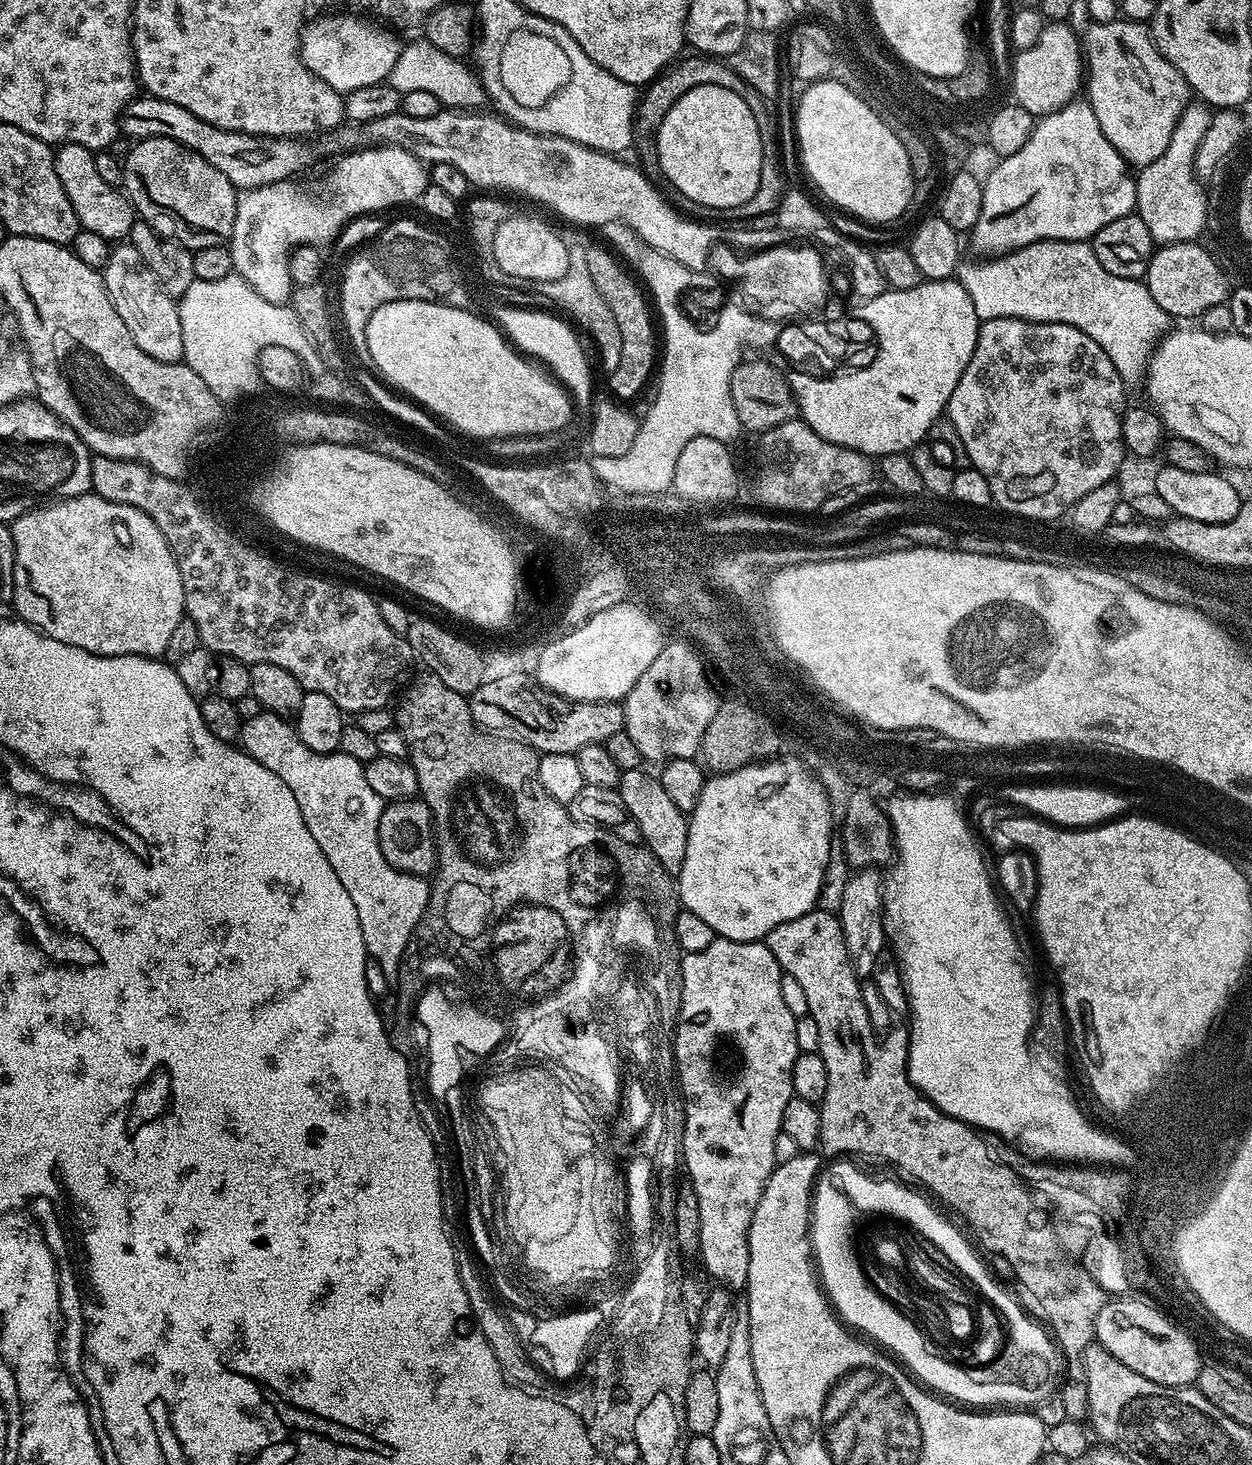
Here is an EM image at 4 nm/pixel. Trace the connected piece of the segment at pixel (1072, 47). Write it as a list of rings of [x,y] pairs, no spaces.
[[[1068,22],[1045,23],[1042,34],[1038,34],[1038,42],[1029,48],[1021,48],[1015,53],[1011,61],[1011,95],[1015,103],[1021,104],[1034,118],[1048,116],[1052,112],[1059,112],[1077,99],[1076,91],[1081,91],[1082,77],[1086,72],[1086,61],[1082,55],[1082,40],[1071,28]]]

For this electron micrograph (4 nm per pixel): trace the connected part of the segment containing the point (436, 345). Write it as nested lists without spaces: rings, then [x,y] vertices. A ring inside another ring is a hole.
[[[399,300],[398,302],[390,302],[386,306],[378,306],[378,310],[374,310],[374,314],[370,314],[370,322],[366,326],[365,332],[369,351],[376,353],[378,364],[375,371],[393,389],[399,390],[405,397],[411,398],[417,405],[423,406],[429,413],[435,414],[441,421],[449,420],[458,431],[465,432],[468,436],[481,436],[484,442],[495,437],[546,436],[559,433],[566,424],[568,402],[566,402],[563,387],[555,379],[549,378],[550,380],[547,380],[538,369],[531,368],[526,362],[528,360],[505,339],[501,329],[485,320],[483,316],[475,316],[466,310],[458,310],[431,300]]]

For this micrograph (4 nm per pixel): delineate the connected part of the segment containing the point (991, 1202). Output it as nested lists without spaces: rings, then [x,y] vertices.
[[[819,910],[807,912],[802,914],[802,918],[774,926],[766,943],[770,954],[774,954],[780,964],[781,973],[798,978],[806,994],[808,1015],[818,1022],[819,1053],[822,1062],[826,1062],[826,1094],[818,1105],[822,1118],[819,1151],[840,1152],[844,1148],[856,1148],[859,1152],[876,1152],[877,1155],[896,1160],[910,1174],[920,1176],[932,1188],[936,1188],[946,1202],[951,1202],[956,1209],[964,1212],[968,1221],[986,1238],[988,1245],[1000,1252],[1008,1252],[1008,1260],[1022,1277],[1026,1290],[1030,1290],[1038,1297],[1038,1302],[1042,1302],[1042,1310],[1046,1310],[1050,1318],[1047,1327],[1056,1335],[1061,1350],[1070,1359],[1079,1361],[1086,1346],[1094,1342],[1096,1319],[1106,1302],[1103,1286],[1083,1266],[1064,1256],[1058,1238],[1056,1242],[1056,1236],[1044,1217],[1045,1209],[1036,1208],[1032,1201],[1033,1193],[1026,1187],[1017,1169],[996,1163],[987,1153],[984,1136],[979,1131],[973,1130],[963,1120],[946,1115],[912,1084],[908,1076],[909,1029],[896,1028],[884,1045],[876,1044],[872,1020],[868,1017],[868,1008],[860,993],[861,981],[848,963],[846,938],[842,934],[839,915]]]

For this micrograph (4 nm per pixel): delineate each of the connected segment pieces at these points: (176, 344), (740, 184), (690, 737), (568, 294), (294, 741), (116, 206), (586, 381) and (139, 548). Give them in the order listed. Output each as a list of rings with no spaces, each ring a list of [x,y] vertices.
[[[130,242],[115,245],[102,269],[107,294],[114,303],[132,340],[156,361],[179,363],[184,357],[179,307],[173,297],[162,290],[161,284]]]
[[[717,84],[691,88],[670,106],[657,130],[659,175],[664,175],[692,204],[717,210],[742,206],[750,201],[760,186],[763,152],[759,126],[755,113],[742,98],[738,98],[738,94],[734,94],[734,90],[726,90]]]
[[[677,645],[664,652],[656,664],[650,662],[646,674],[624,697],[624,731],[634,738],[634,746],[638,746],[645,761],[690,760],[699,753],[702,734],[706,734],[706,726],[710,726],[718,707],[710,680],[700,676],[699,670],[688,649]]]
[[[569,255],[566,274],[550,282],[538,282],[535,284],[534,292],[536,296],[545,296],[546,299],[553,300],[565,317],[573,316],[592,335],[592,340],[600,351],[600,364],[605,368],[605,373],[611,374],[622,358],[622,334],[618,334],[618,322],[614,322],[614,314],[610,314],[606,298],[598,294],[598,286],[594,286],[594,281],[590,278],[590,270],[586,266],[584,255]]]
[[[263,710],[258,718],[243,721],[240,726],[239,747],[247,752],[250,758],[262,762],[266,770],[274,770],[286,786],[290,786],[294,799],[298,801],[298,810],[302,810],[302,818],[306,818],[306,826],[310,826],[310,834],[314,834],[314,842],[322,846],[322,854],[326,854],[326,862],[334,866],[334,874],[346,886],[346,894],[358,910],[358,922],[362,926],[362,942],[366,946],[369,957],[382,966],[382,974],[392,982],[399,974],[399,964],[403,960],[407,943],[410,942],[415,928],[428,909],[428,894],[430,884],[423,876],[411,876],[398,871],[382,854],[382,846],[378,842],[378,824],[382,818],[385,801],[381,800],[370,785],[366,783],[364,765],[344,752],[318,754],[310,750],[298,738],[295,727],[285,717],[275,716],[272,712]]]
[[[61,144],[55,149],[54,159],[58,182],[62,182],[62,190],[66,190],[66,198],[70,198],[70,206],[74,206],[74,214],[78,218],[81,229],[85,232],[102,234],[102,238],[109,242],[123,241],[131,233],[134,209],[127,195],[112,188],[98,174],[93,149],[77,144]]]
[[[511,306],[507,312],[504,312],[504,326],[502,330],[505,332],[507,339],[515,344],[515,347],[522,351],[525,355],[534,357],[546,362],[552,369],[553,375],[562,383],[570,382],[576,388],[576,396],[580,398],[582,404],[586,404],[586,398],[594,398],[594,388],[592,388],[592,370],[588,362],[588,356],[578,340],[575,332],[566,324],[568,323],[559,315],[552,315],[546,312],[538,312],[536,310],[526,310]]]
[[[87,492],[85,496],[75,496],[69,500],[49,502],[38,508],[31,508],[17,520],[11,521],[14,550],[16,551],[16,589],[11,603],[20,619],[39,628],[50,638],[58,638],[58,642],[66,642],[70,646],[78,646],[82,650],[90,650],[99,656],[150,656],[163,657],[166,646],[170,642],[170,634],[174,634],[174,626],[185,619],[184,591],[182,590],[182,574],[176,565],[174,554],[158,526],[142,510],[134,506],[126,506],[122,502],[110,502],[106,498]]]

